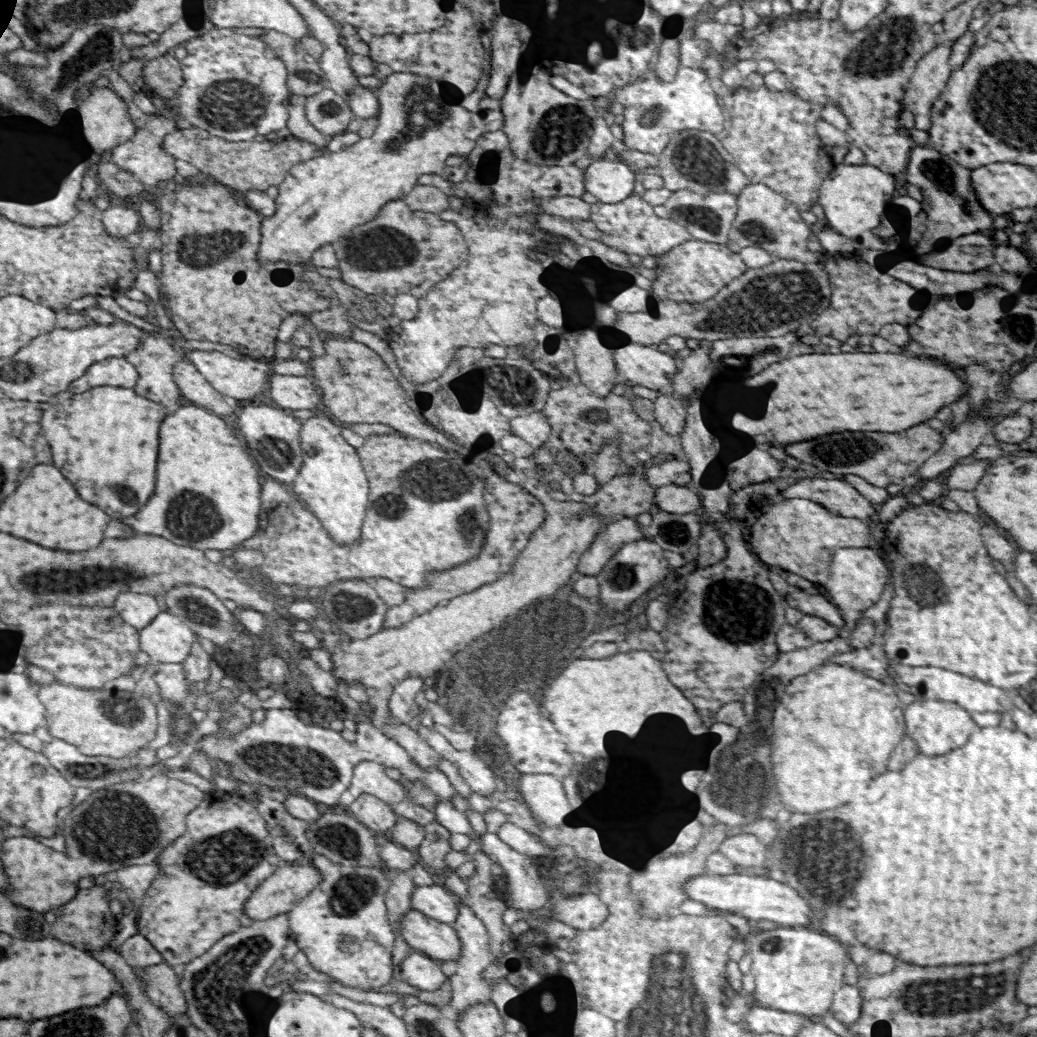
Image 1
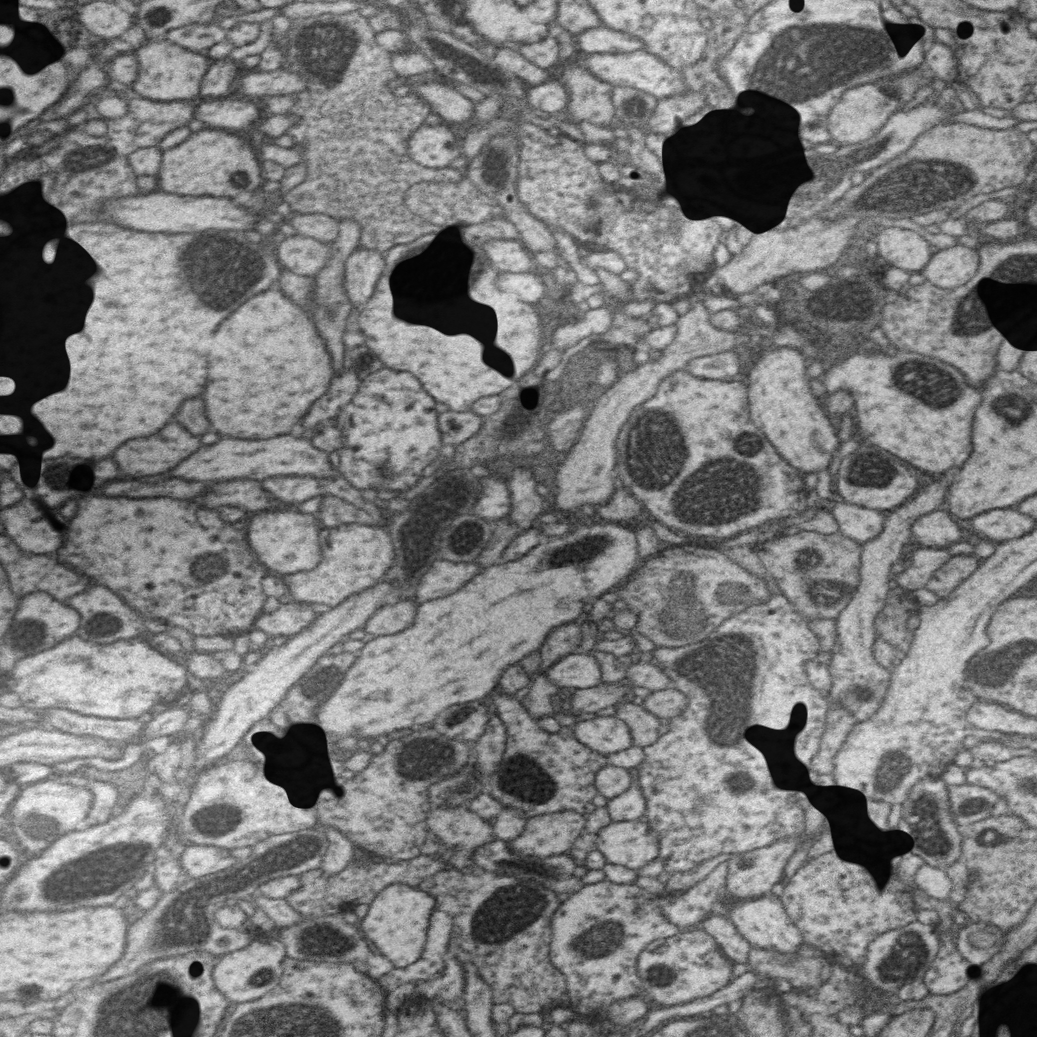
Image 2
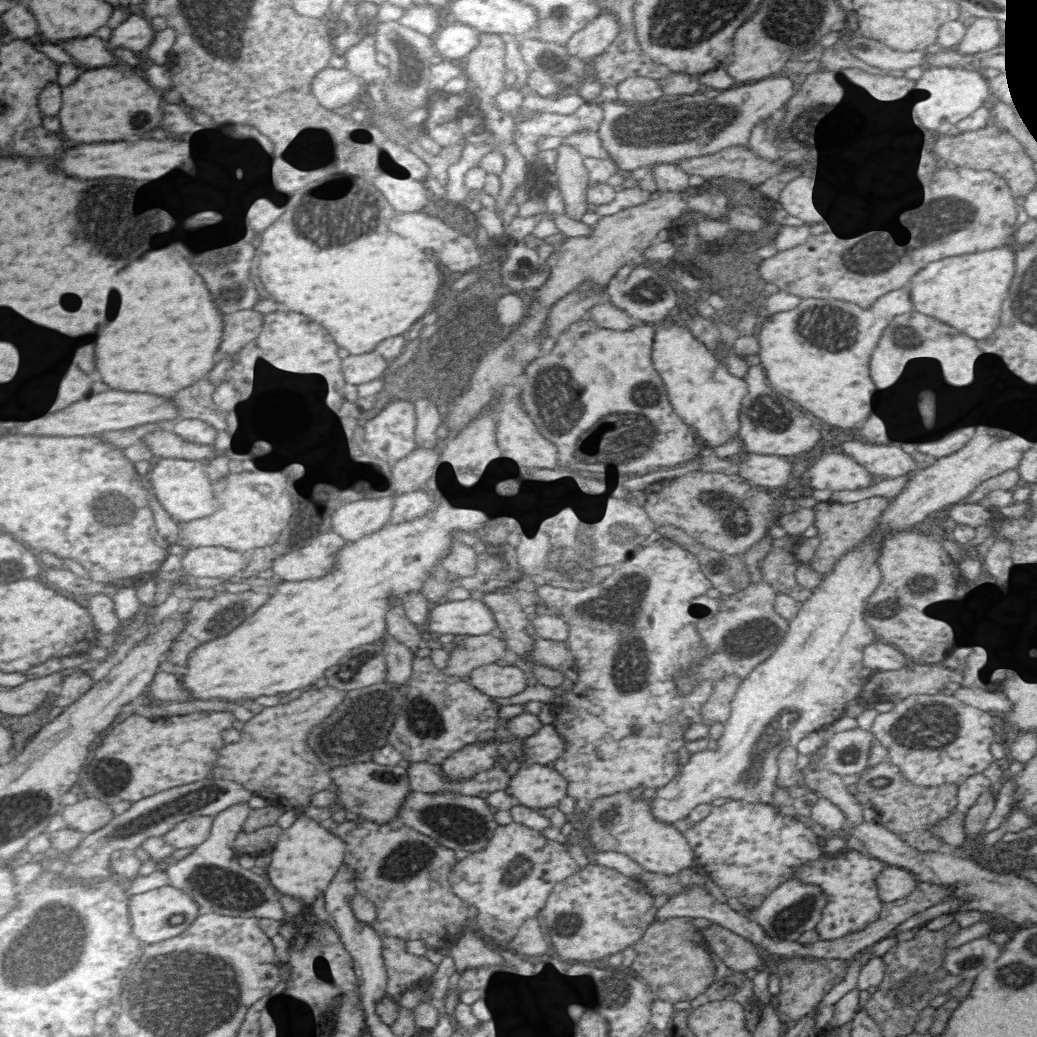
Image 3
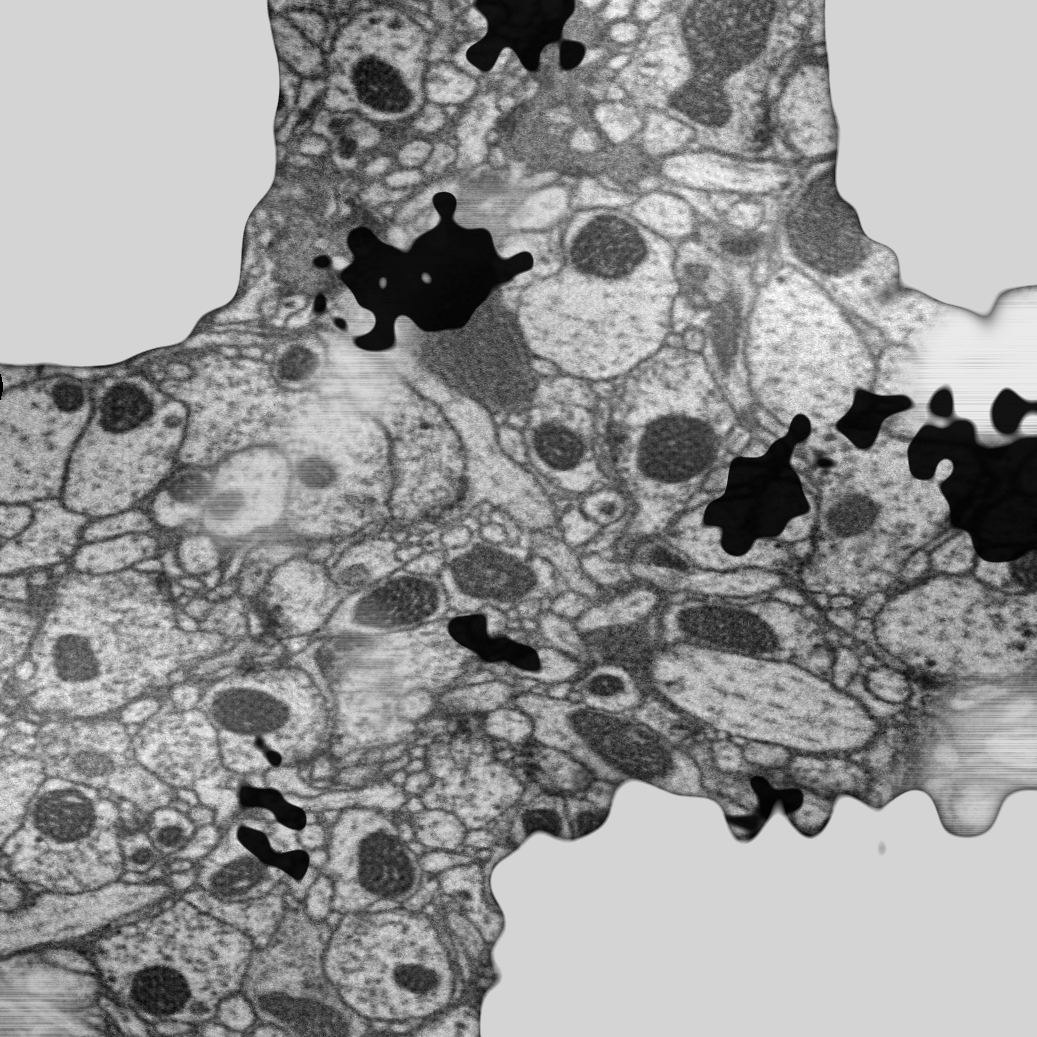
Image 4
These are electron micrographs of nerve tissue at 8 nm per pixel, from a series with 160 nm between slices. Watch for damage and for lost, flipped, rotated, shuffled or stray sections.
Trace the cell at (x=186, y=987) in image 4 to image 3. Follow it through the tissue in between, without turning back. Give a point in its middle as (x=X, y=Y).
(x=848, y=877)

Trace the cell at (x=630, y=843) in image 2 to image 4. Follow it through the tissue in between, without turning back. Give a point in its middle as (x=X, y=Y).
(x=439, y=831)

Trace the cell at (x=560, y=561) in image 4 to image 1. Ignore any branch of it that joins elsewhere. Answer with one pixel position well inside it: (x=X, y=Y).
(x=628, y=494)

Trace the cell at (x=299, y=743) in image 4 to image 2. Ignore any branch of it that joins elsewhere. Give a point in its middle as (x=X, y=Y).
(x=860, y=684)

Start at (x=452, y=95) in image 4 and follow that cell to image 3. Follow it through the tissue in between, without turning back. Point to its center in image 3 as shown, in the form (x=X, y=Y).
(x=456, y=41)

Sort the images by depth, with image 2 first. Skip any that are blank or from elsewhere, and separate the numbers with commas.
2, 3, 1, 4

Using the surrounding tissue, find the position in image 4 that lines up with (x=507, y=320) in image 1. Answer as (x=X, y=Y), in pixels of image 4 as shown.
(x=384, y=672)

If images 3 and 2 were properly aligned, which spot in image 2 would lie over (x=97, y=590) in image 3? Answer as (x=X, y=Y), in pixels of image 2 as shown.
(x=199, y=641)

